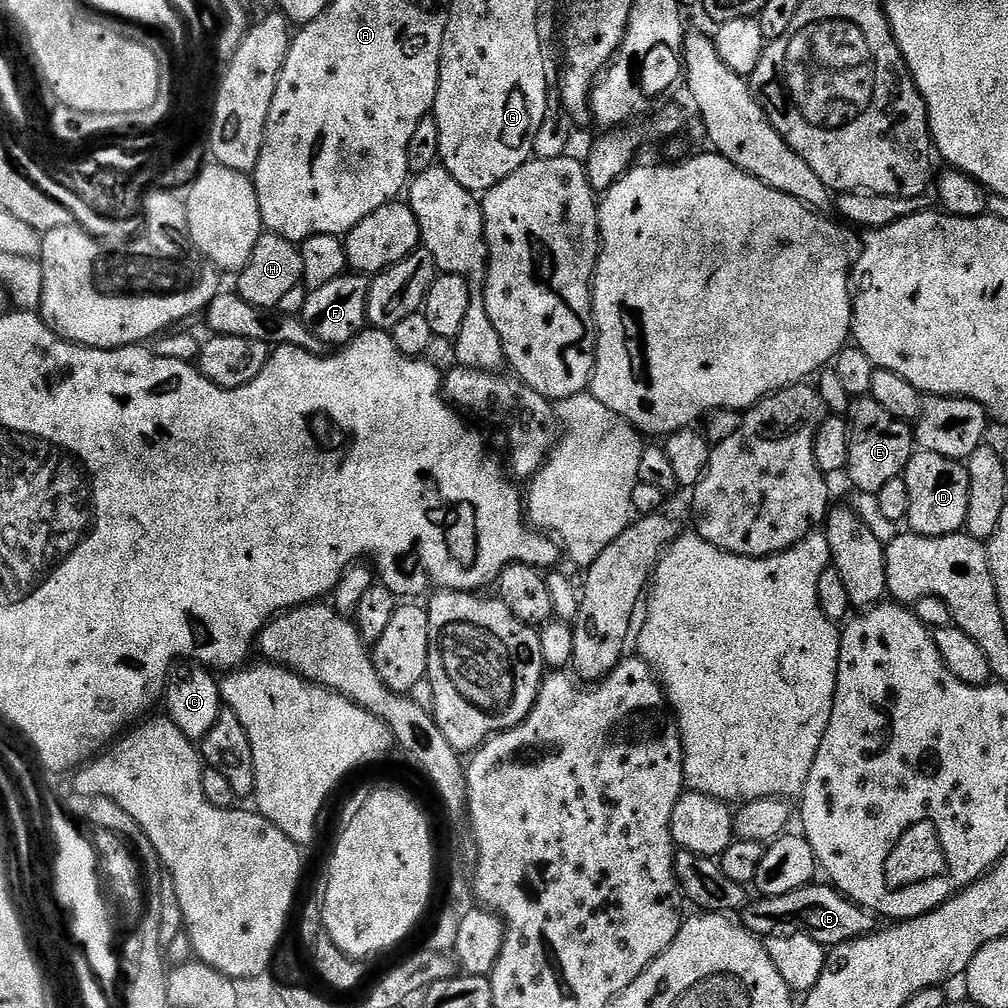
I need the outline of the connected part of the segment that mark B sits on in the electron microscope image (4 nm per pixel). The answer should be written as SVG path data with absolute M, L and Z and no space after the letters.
M820 883L805 884L803 888L790 894L756 898L745 904L738 913L741 926L748 931L745 933L756 938L806 934L806 938L814 938L814 942L818 942L826 950L831 950L847 940L856 940L859 936L877 931L878 924L875 924L877 921L873 913L837 892L831 883Z

